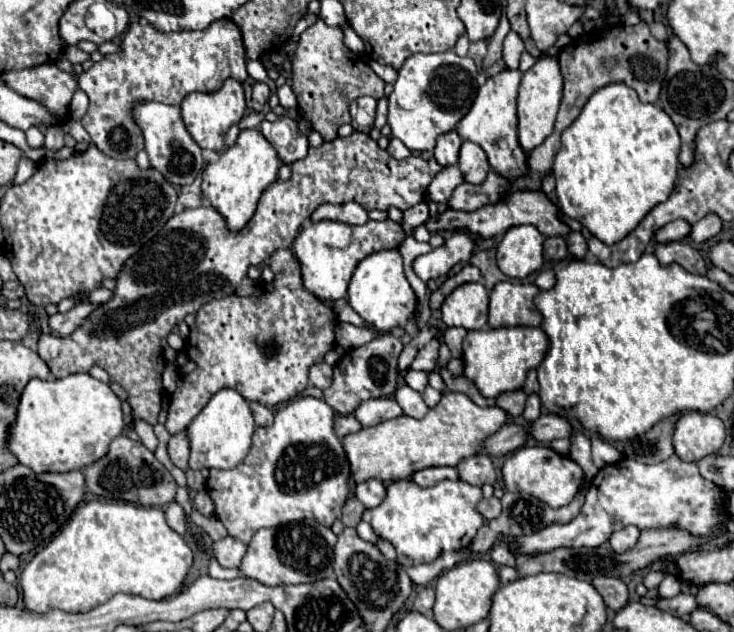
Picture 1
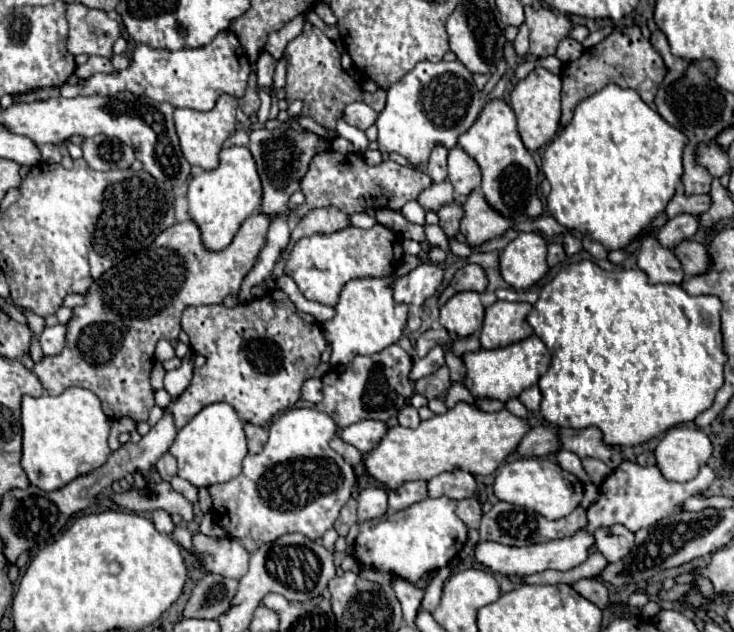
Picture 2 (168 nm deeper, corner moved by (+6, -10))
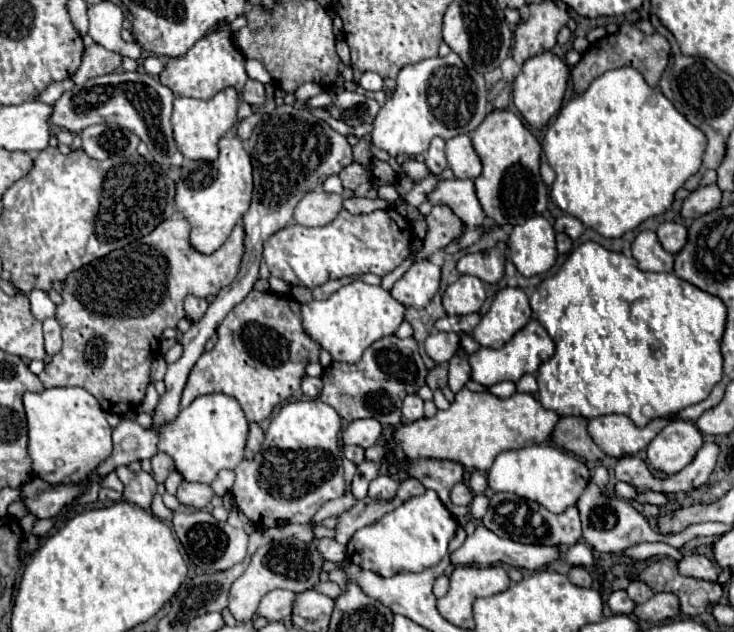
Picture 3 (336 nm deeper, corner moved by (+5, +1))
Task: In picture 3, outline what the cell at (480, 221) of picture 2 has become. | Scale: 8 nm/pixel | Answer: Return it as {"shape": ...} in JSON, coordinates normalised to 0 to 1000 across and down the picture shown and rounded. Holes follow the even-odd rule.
{"shape":[[[599,285],[594,297],[580,310],[580,316],[594,326],[594,323],[608,323],[619,332],[619,339],[638,358],[649,361],[659,351],[659,335],[654,329],[654,320],[649,313],[646,288],[643,285]]]}

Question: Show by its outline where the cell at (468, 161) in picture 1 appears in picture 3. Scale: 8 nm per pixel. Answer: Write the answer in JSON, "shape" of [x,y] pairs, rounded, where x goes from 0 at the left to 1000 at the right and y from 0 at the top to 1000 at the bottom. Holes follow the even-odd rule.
{"shape":[[[627,212],[627,215],[608,222],[608,250],[610,250],[610,259],[621,282],[646,285],[657,272],[654,250],[651,250],[649,237],[643,234],[638,212]]]}

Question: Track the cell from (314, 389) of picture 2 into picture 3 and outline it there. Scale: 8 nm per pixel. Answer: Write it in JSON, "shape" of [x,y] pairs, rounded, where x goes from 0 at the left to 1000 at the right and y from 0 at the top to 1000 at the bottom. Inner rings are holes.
{"shape":[[[417,595],[417,598],[411,601],[411,620],[414,620],[417,627],[433,630],[436,617],[439,617],[439,601],[436,601],[436,598],[422,598],[422,595]]]}

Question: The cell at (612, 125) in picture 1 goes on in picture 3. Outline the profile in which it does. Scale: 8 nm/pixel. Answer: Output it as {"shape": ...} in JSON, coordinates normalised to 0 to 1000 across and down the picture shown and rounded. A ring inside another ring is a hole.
{"shape":[[[839,108],[812,123],[798,146],[782,152],[752,193],[738,222],[747,259],[757,272],[752,320],[771,339],[785,342],[823,377],[845,377],[869,361],[877,348],[916,329],[918,307],[951,272],[962,215],[926,180],[918,165],[894,139],[886,139],[864,108]]]}

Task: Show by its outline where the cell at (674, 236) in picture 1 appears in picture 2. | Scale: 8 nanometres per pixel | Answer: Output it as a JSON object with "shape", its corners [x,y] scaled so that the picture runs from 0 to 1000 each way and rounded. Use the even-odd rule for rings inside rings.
{"shape":[[[922,340],[917,347],[911,347],[895,369],[892,378],[898,378],[898,384],[909,394],[922,391],[931,378],[941,378],[952,362],[950,343],[944,340]]]}

